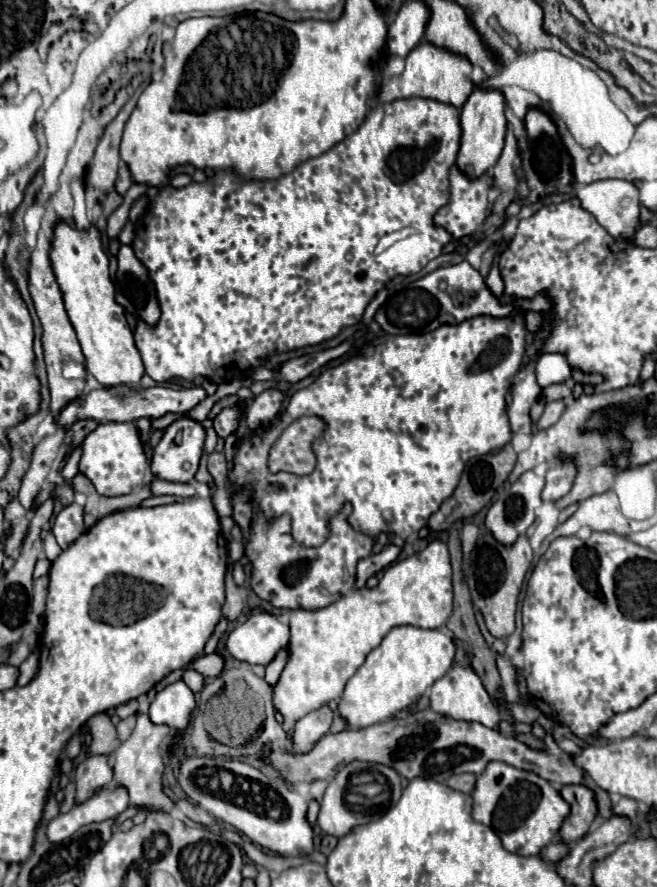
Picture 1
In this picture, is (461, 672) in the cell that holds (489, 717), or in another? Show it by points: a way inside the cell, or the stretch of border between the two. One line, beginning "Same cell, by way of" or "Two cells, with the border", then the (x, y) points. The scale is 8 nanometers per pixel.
Same cell, by way of (483, 711)

